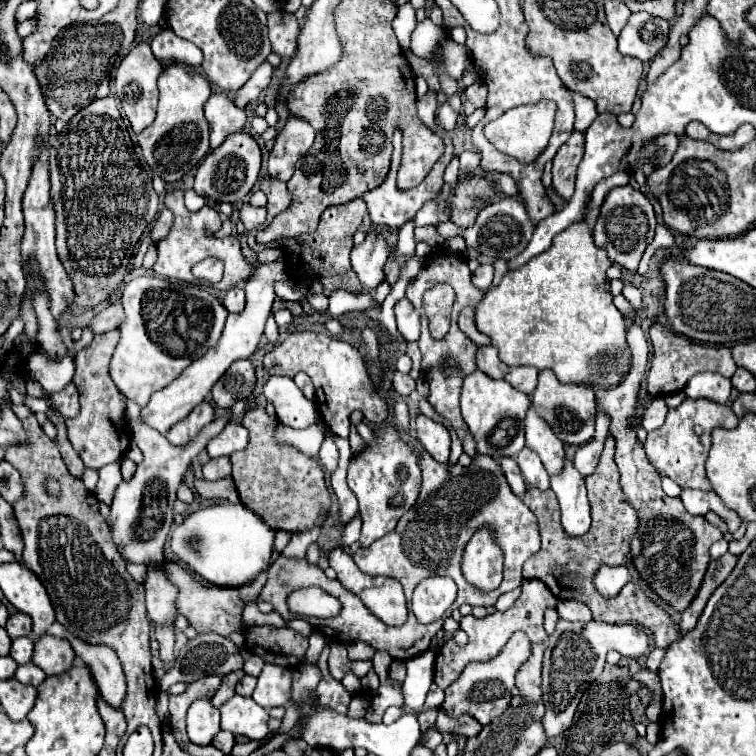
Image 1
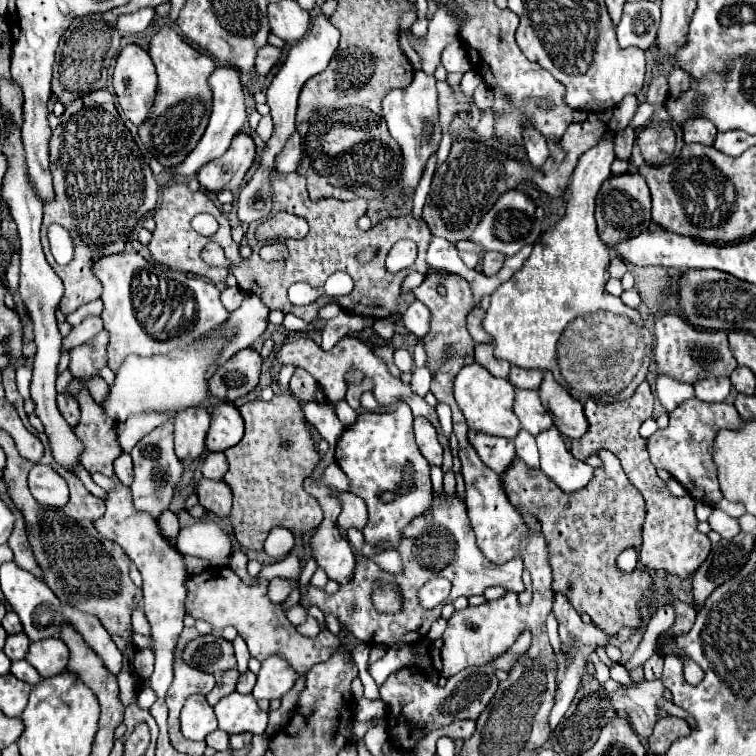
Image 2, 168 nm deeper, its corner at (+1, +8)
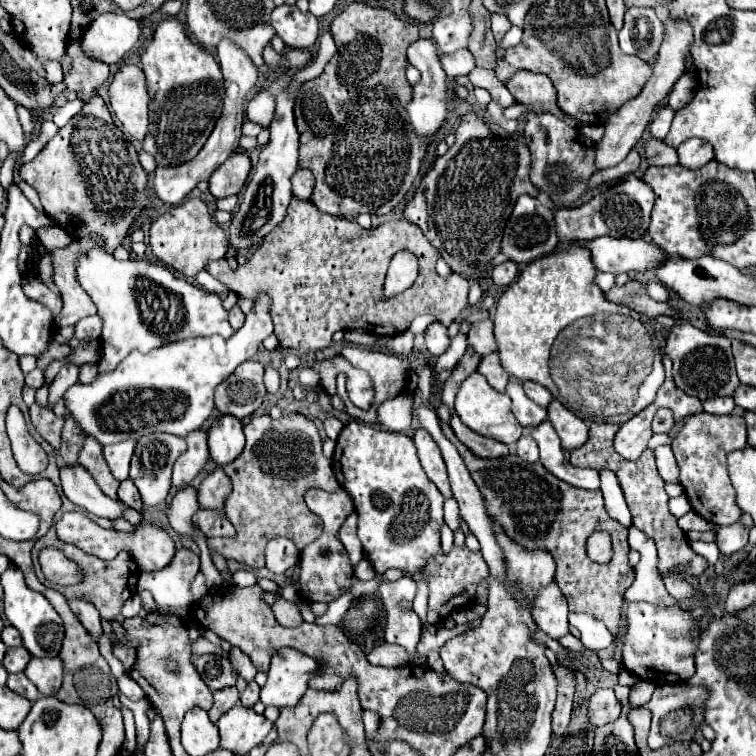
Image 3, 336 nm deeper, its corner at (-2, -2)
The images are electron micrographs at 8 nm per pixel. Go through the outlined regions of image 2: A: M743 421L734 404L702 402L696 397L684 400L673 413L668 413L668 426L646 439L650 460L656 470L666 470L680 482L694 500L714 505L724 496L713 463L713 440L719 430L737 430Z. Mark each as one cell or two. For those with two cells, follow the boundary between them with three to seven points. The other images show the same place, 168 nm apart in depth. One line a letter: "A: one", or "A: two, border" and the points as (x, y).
A: one

